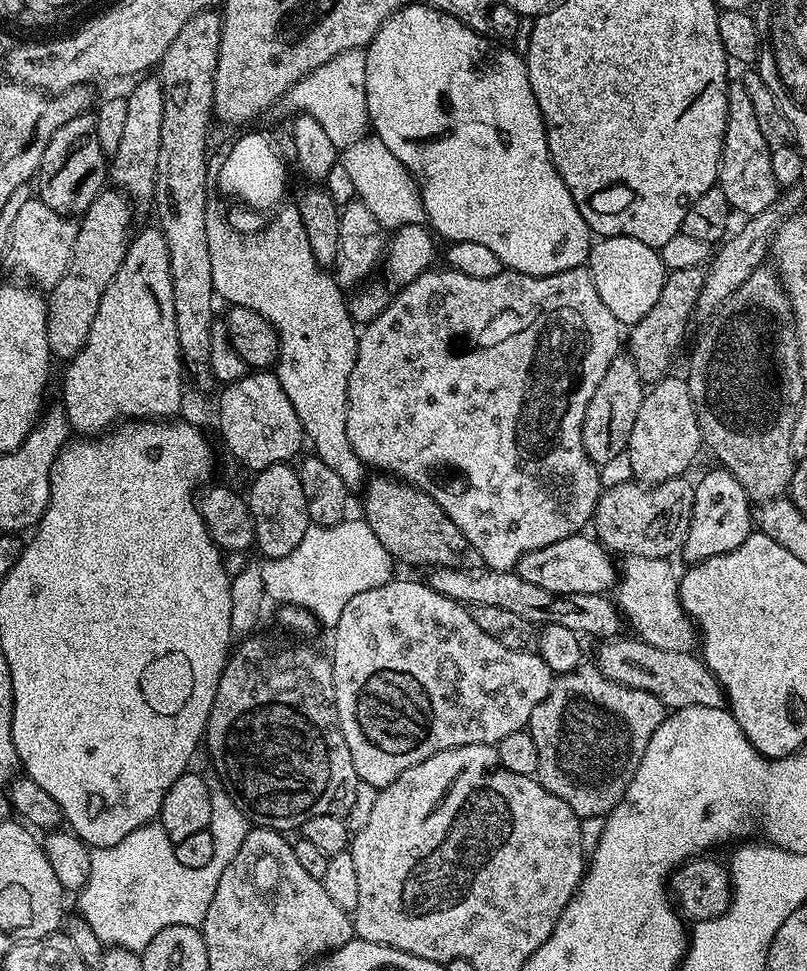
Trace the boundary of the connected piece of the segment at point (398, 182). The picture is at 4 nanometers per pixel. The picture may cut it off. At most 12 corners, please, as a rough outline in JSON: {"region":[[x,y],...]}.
{"region":[[386,142],[343,149],[356,199],[385,230],[425,223],[416,179]]}

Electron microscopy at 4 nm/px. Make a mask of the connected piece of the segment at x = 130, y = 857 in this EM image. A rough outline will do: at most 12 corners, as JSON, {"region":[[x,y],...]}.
{"region":[[212,788],[214,858],[178,862],[147,824],[93,848],[79,915],[106,946],[143,952],[200,928],[250,821]]}

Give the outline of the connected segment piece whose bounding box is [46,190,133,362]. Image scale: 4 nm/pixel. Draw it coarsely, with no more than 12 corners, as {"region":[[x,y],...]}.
{"region":[[105,190],[79,217],[70,266],[46,296],[57,361],[84,349],[130,243],[131,207]]}

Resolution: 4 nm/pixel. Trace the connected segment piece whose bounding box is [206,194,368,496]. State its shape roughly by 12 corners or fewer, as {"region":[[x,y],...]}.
{"region":[[206,198],[212,290],[280,339],[314,455],[363,493],[346,434],[358,328],[295,203],[257,232]]}

